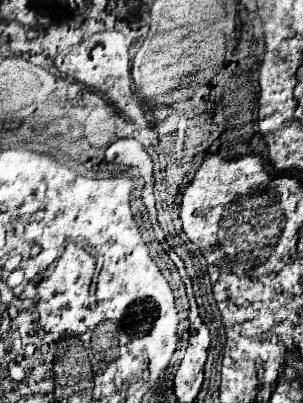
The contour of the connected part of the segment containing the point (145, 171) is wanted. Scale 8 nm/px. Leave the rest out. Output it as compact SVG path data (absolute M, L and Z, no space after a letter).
M133 138L115 140L105 152L105 160L125 166L135 166L135 168L141 170L145 182L153 180L153 174L151 174L153 172L153 162L151 162L149 154L145 152L145 148Z

